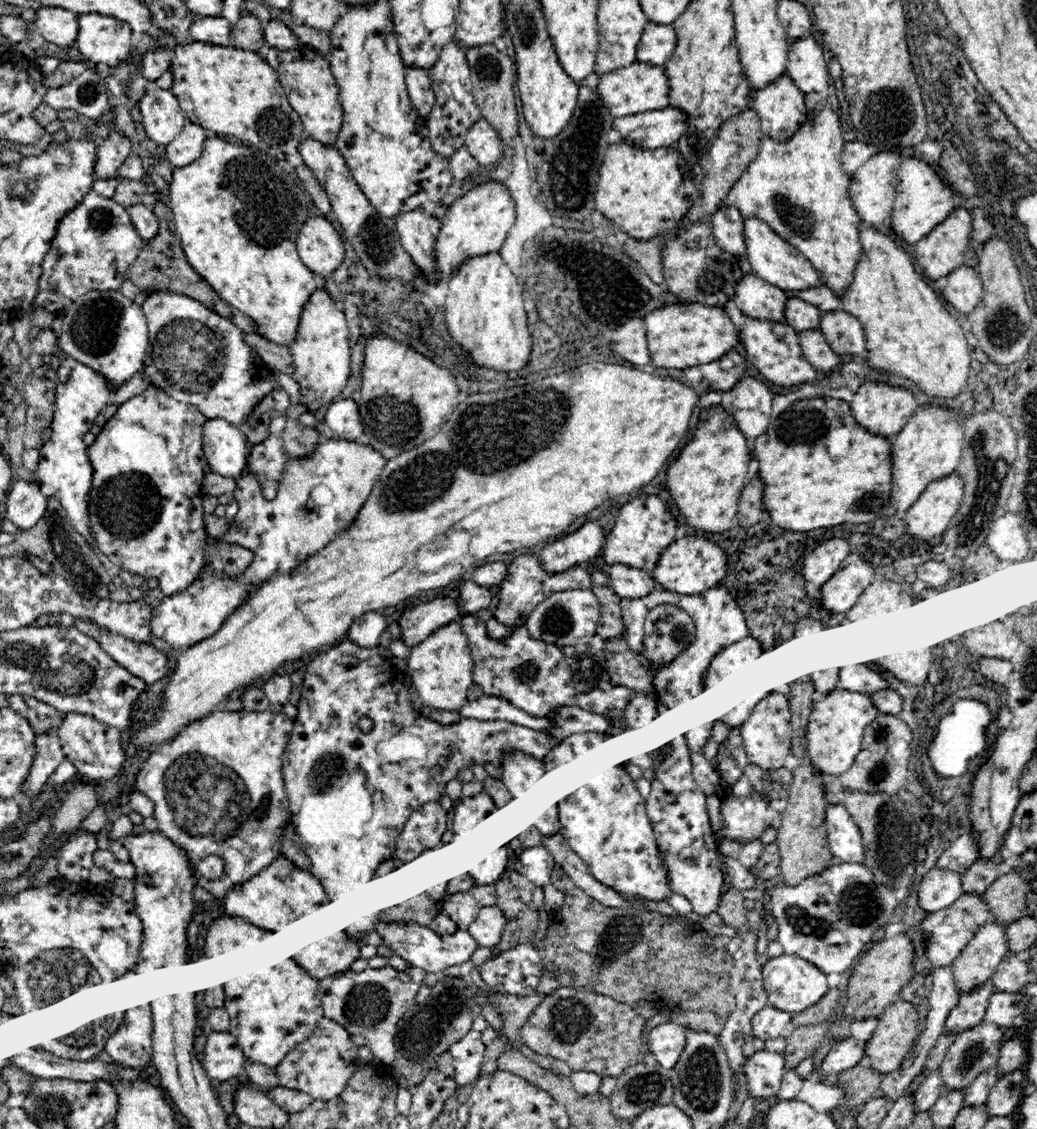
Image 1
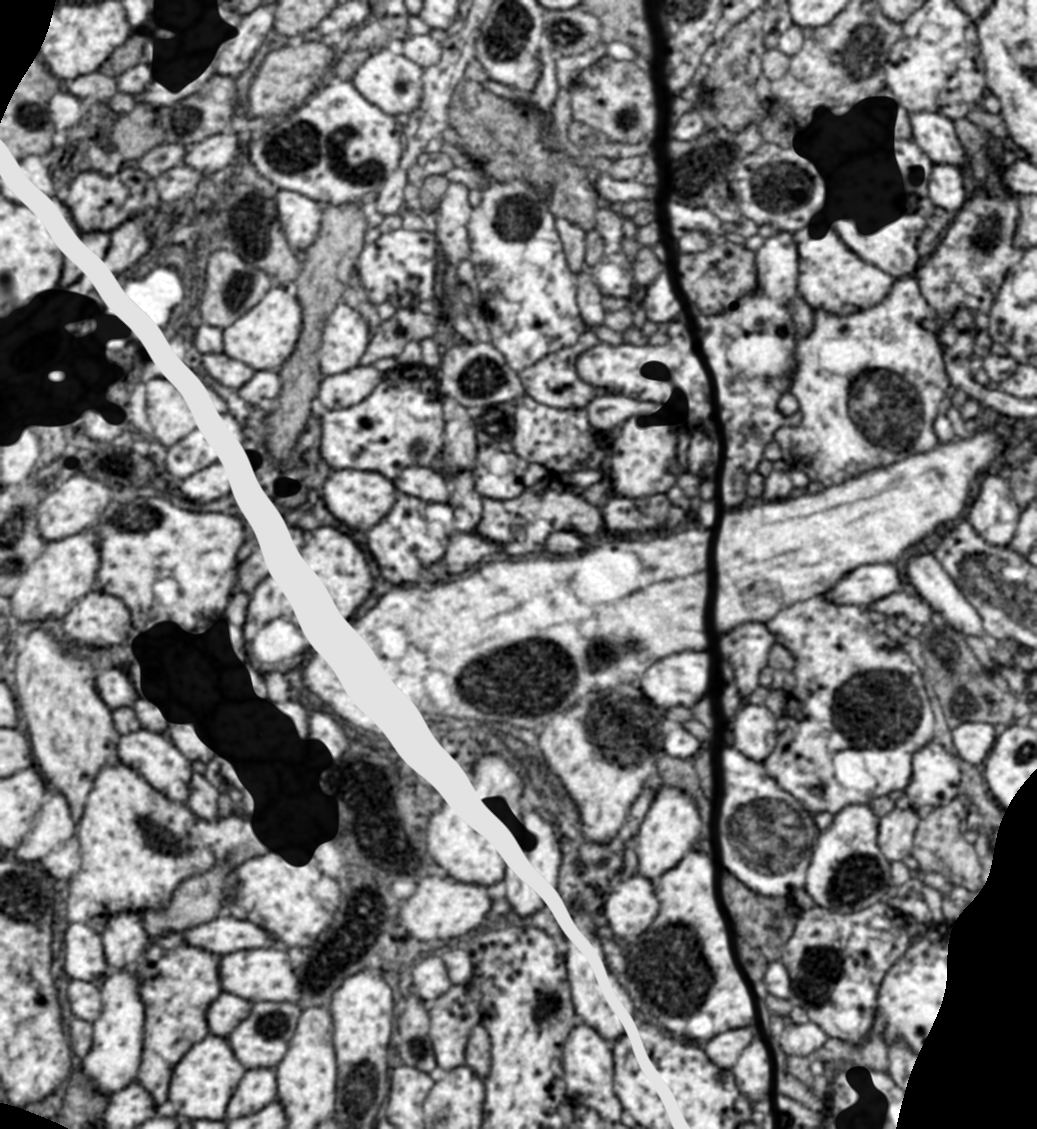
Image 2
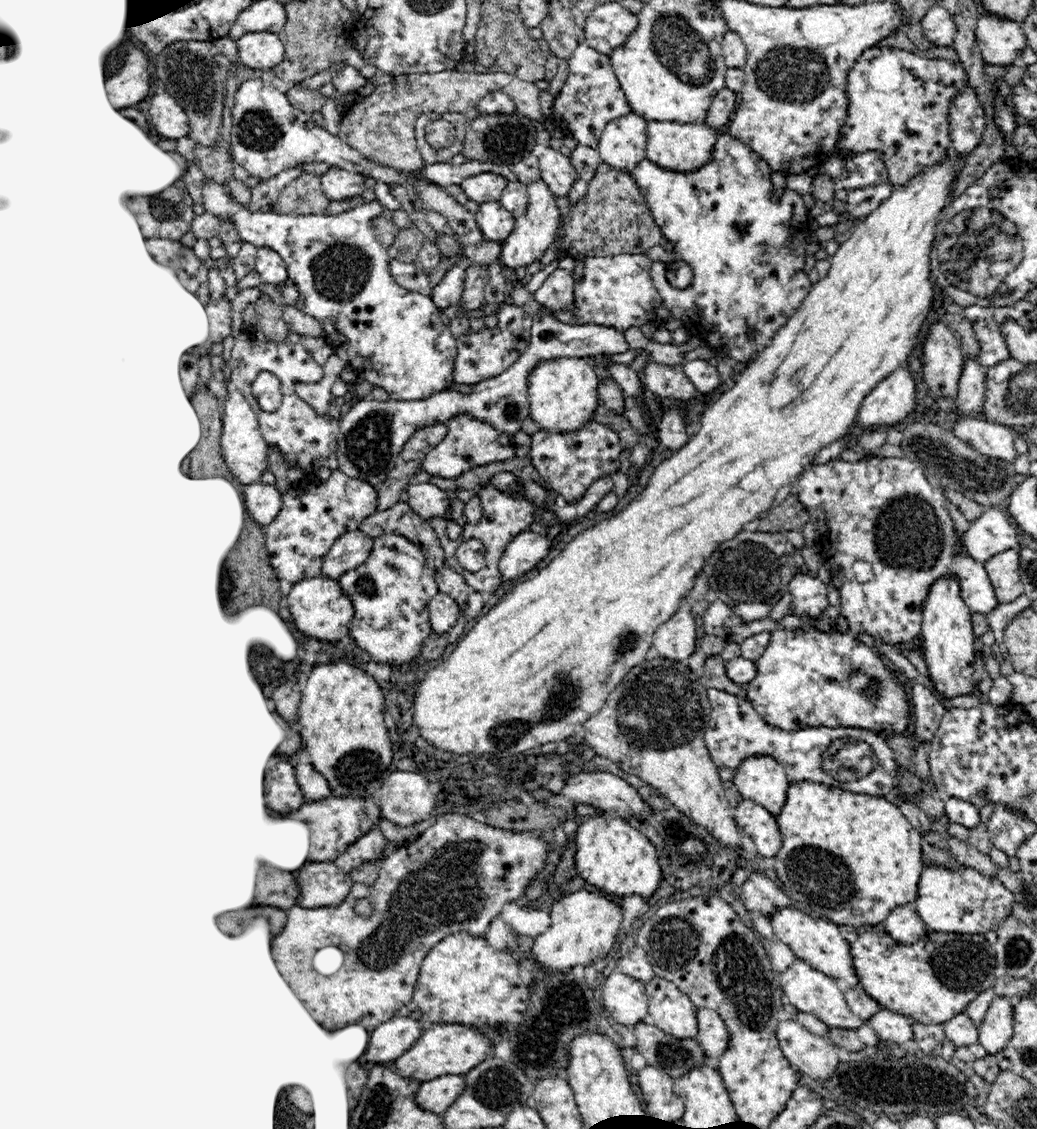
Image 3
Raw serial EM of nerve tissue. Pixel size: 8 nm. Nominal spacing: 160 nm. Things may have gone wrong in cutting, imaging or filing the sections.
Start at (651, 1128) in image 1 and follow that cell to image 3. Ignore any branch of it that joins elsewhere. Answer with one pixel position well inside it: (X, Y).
(260, 49)

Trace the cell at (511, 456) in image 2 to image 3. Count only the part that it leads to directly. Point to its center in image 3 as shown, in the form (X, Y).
(426, 500)

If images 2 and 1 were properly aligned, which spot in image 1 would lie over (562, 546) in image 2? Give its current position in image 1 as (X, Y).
(494, 565)

